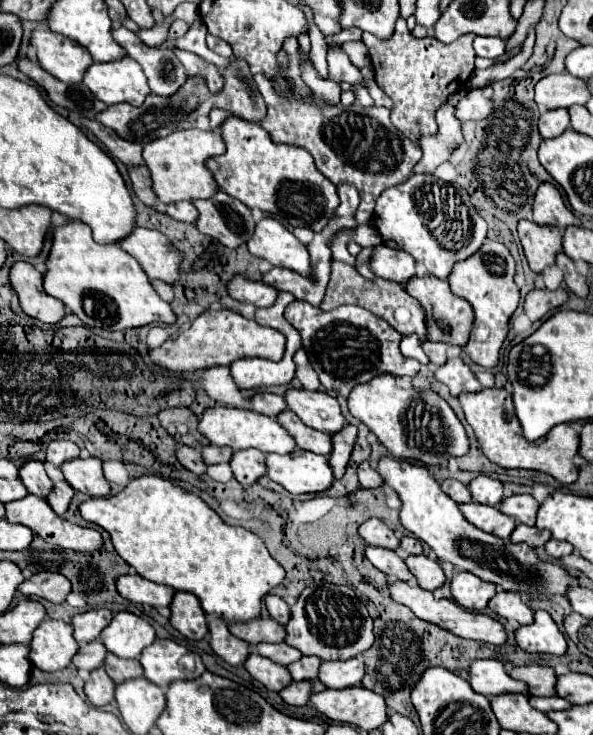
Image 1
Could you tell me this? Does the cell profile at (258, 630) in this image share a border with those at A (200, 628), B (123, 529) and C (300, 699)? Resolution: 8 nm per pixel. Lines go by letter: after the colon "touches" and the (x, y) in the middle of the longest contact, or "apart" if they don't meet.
A: apart
B: touches (248, 620)
C: apart

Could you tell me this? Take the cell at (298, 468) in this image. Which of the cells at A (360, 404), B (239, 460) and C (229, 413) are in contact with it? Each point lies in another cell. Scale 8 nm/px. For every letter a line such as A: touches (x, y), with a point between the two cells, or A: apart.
A: apart
B: touches (265, 464)
C: touches (279, 453)

